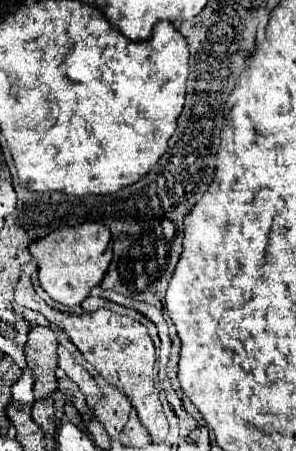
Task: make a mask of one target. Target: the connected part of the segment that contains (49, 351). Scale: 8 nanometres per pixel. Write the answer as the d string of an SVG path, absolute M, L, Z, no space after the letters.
M33 327L27 337L25 357L35 377L35 399L45 399L57 389L57 335L47 327Z

